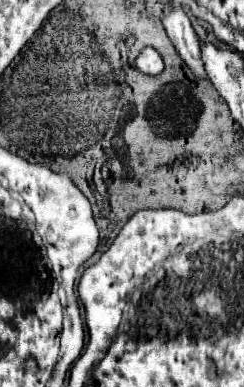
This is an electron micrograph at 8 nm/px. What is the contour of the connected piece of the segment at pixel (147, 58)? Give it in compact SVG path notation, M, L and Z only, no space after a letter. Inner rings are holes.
M146 47L138 57L136 57L136 67L142 73L150 73L150 75L158 75L162 71L162 57L158 55L156 49Z

